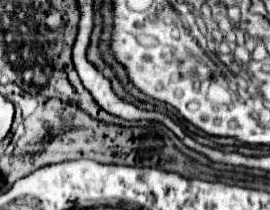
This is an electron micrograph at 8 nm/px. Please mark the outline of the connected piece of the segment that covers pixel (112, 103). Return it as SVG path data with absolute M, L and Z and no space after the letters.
M80 17L80 29L78 29L78 37L76 37L74 53L72 53L76 71L78 71L84 87L92 93L92 97L96 99L96 103L102 109L106 109L108 113L112 113L112 115L118 115L118 117L128 119L128 121L140 121L140 119L160 121L162 113L138 109L136 105L132 105L126 99L122 99L120 95L116 95L114 89L112 89L110 79L104 77L102 71L88 61L86 53L88 53L88 45L90 45L92 25L94 25L94 17Z

